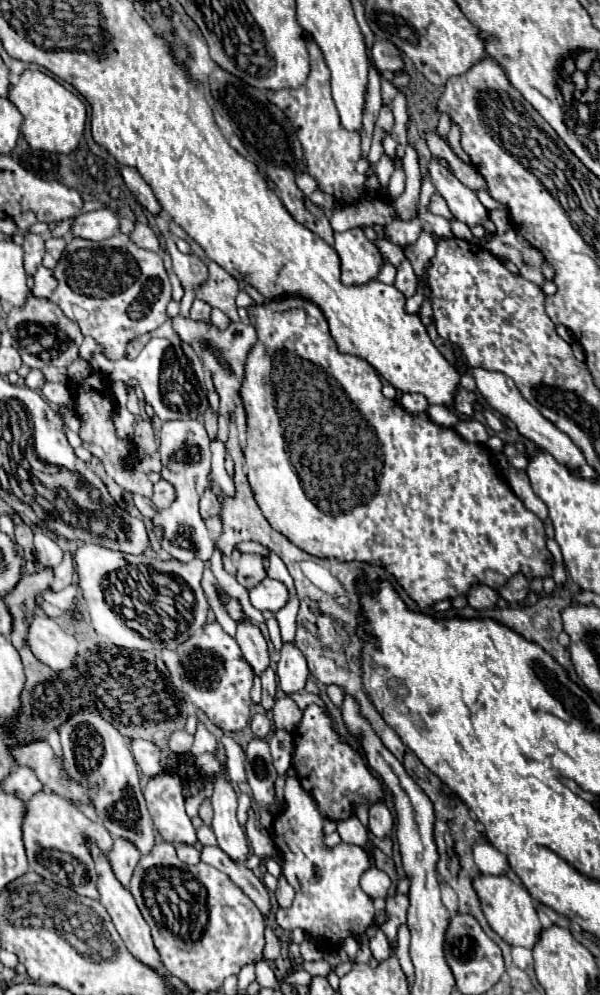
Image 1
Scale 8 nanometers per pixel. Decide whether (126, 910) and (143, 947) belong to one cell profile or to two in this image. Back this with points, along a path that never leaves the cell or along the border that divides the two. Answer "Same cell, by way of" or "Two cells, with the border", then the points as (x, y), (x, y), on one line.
Same cell, by way of (133, 929)

